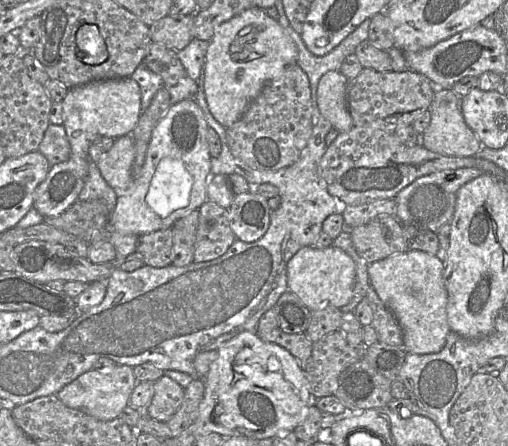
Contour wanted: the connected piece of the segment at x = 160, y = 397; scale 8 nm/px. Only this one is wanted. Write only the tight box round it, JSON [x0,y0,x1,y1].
[146,375,184,422]

